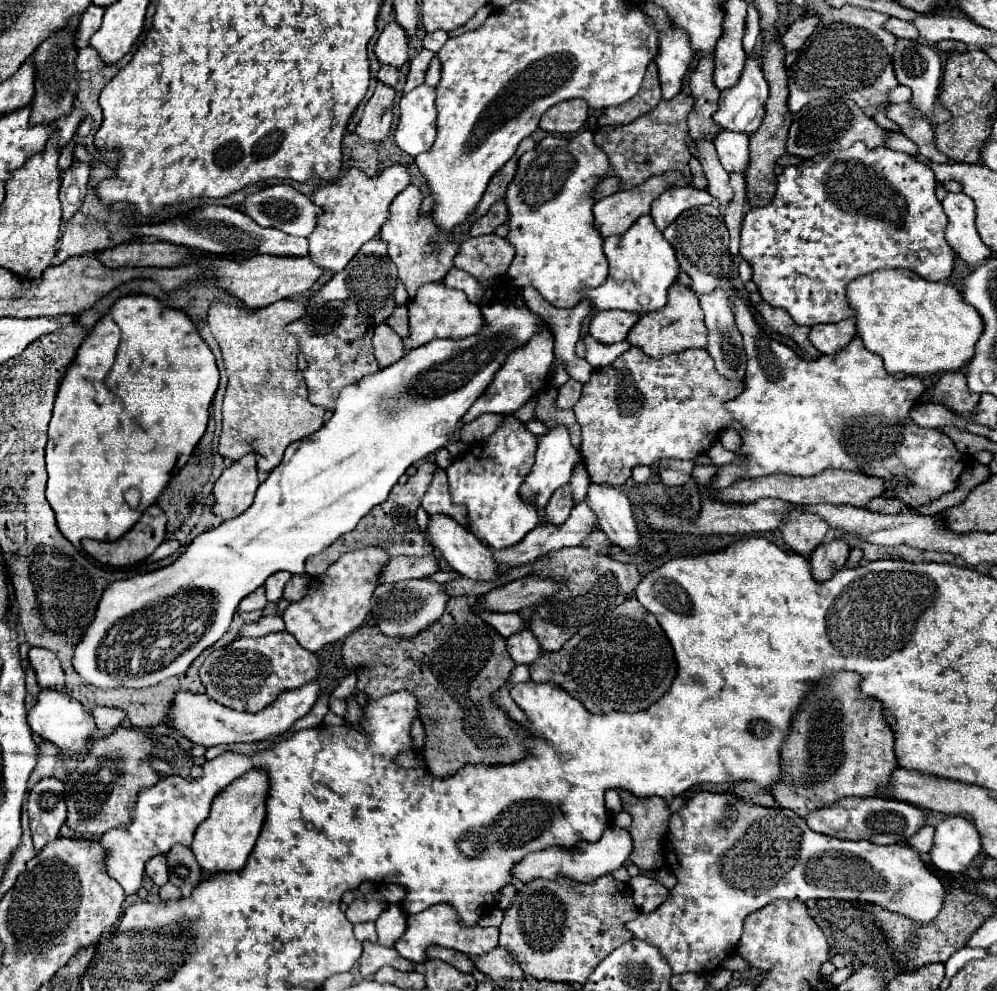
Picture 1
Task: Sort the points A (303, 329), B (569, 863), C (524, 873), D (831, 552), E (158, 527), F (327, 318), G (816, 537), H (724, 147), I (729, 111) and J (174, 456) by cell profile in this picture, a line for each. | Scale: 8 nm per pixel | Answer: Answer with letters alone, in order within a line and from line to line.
A F
B C
D
E
G
H
I
J

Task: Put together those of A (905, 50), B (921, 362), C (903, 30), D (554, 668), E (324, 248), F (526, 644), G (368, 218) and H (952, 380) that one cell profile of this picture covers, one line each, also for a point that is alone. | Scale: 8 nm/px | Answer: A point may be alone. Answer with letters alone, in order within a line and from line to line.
A
B
C
D
E G
F
H

